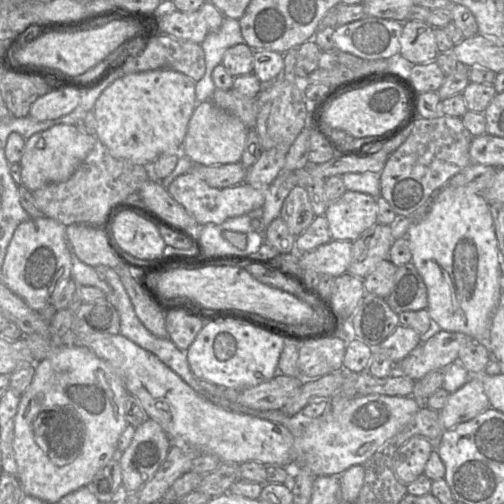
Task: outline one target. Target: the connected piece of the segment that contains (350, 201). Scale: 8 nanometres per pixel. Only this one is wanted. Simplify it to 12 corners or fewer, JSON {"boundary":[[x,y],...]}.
{"boundary":[[347,190],[324,216],[332,240],[378,223],[376,198]]}

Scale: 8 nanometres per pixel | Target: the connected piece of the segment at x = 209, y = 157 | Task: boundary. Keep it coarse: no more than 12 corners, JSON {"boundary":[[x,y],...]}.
{"boundary":[[211,101],[196,105],[182,154],[240,162],[249,128]]}

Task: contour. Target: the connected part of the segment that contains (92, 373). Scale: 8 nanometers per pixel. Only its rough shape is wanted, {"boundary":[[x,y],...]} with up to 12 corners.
{"boundary":[[86,347],[35,363],[14,419],[24,495],[88,486],[129,393]]}

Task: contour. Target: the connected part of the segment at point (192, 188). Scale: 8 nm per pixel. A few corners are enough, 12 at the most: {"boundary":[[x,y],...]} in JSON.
{"boundary":[[192,172],[167,187],[200,226],[221,224],[265,202],[245,182],[213,188]]}

